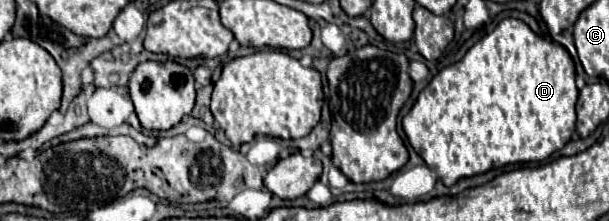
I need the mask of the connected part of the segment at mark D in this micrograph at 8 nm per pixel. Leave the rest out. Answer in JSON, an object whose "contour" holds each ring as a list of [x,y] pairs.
{"contour":[[[503,19],[489,35],[485,35],[483,39],[479,39],[461,61],[445,67],[443,71],[439,71],[429,85],[419,93],[417,101],[413,103],[411,111],[403,117],[403,131],[411,143],[411,147],[415,149],[417,155],[423,157],[423,161],[427,163],[427,167],[431,171],[435,171],[439,175],[439,179],[451,187],[455,185],[459,179],[463,177],[473,177],[473,175],[481,175],[487,173],[491,169],[499,169],[503,165],[511,165],[511,163],[537,163],[547,159],[553,151],[561,149],[573,135],[575,131],[575,103],[577,103],[577,87],[575,87],[575,65],[573,59],[569,55],[569,51],[559,45],[550,38],[538,35],[531,31],[531,27],[527,23],[523,23],[521,19]]]}

